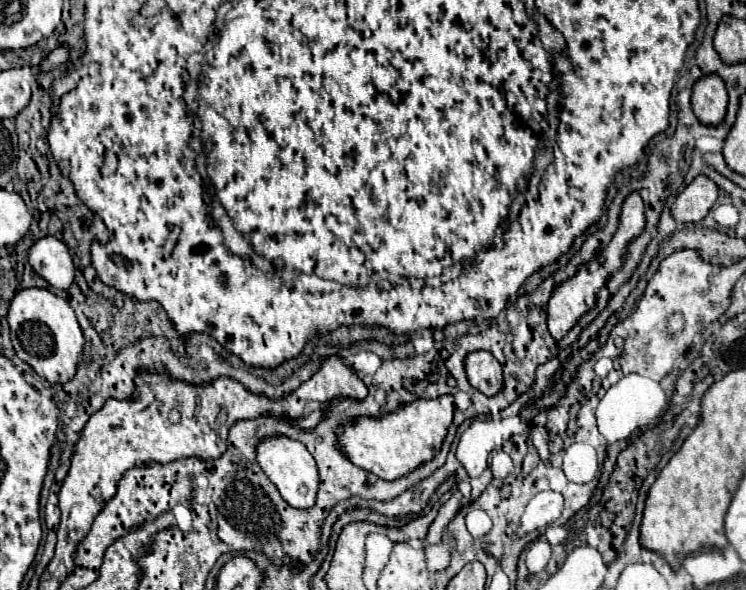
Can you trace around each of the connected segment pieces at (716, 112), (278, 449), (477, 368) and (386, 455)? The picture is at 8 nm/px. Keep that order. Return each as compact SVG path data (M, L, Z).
M705 74L693 86L691 106L703 124L719 124L727 108L727 90L717 74Z
M271 436L259 440L255 452L257 452L259 466L269 476L269 480L277 486L283 500L293 508L311 508L319 486L319 474L317 474L317 464L309 454L309 450L299 440L293 440L289 436Z
M477 350L467 354L465 372L469 384L487 396L493 396L499 388L503 388L503 370L491 352Z
M445 394L433 400L419 398L401 404L383 416L357 416L337 426L337 446L355 466L383 480L395 480L437 454L453 420L453 410L453 396Z

